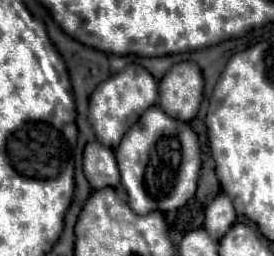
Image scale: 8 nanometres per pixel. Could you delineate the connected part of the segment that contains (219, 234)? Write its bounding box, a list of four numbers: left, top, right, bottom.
[203,194,235,240]

